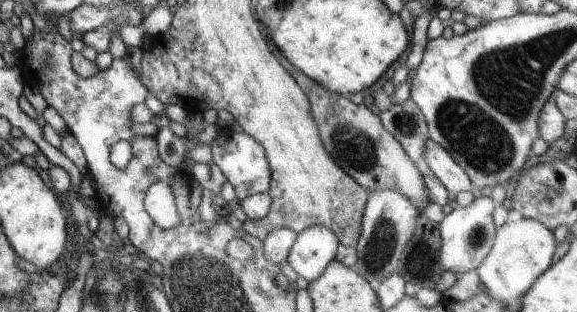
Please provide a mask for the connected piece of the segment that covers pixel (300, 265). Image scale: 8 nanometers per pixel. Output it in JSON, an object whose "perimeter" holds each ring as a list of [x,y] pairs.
{"perimeter":[[[324,225],[312,226],[298,235],[286,261],[298,277],[313,282],[336,260],[339,244],[333,230]]]}

